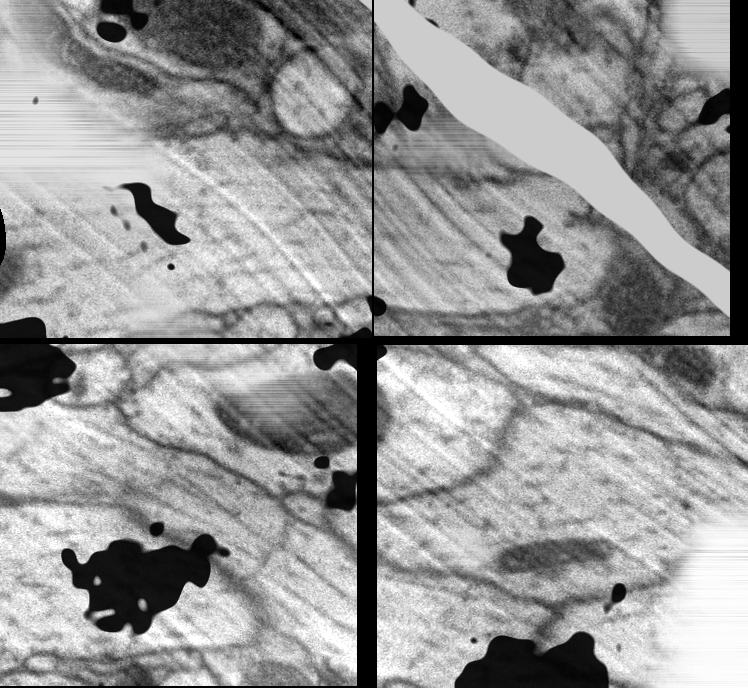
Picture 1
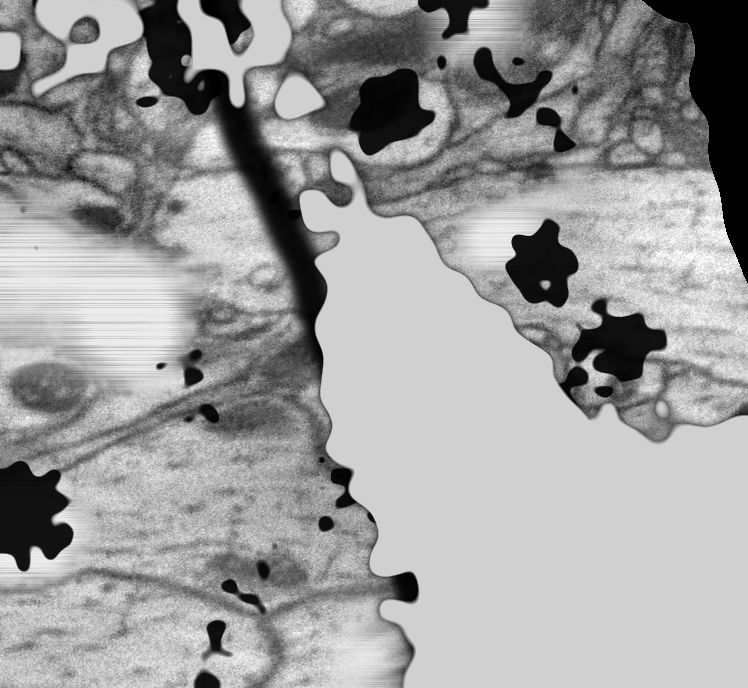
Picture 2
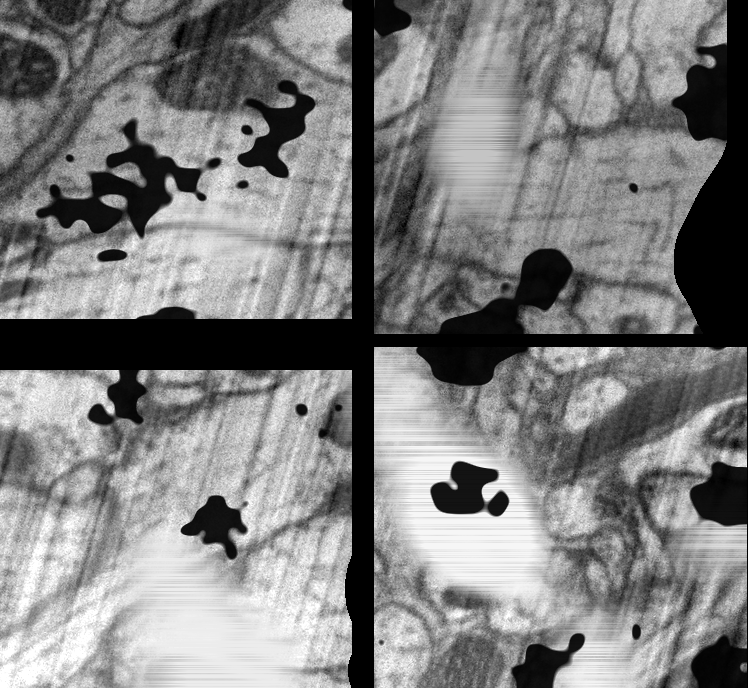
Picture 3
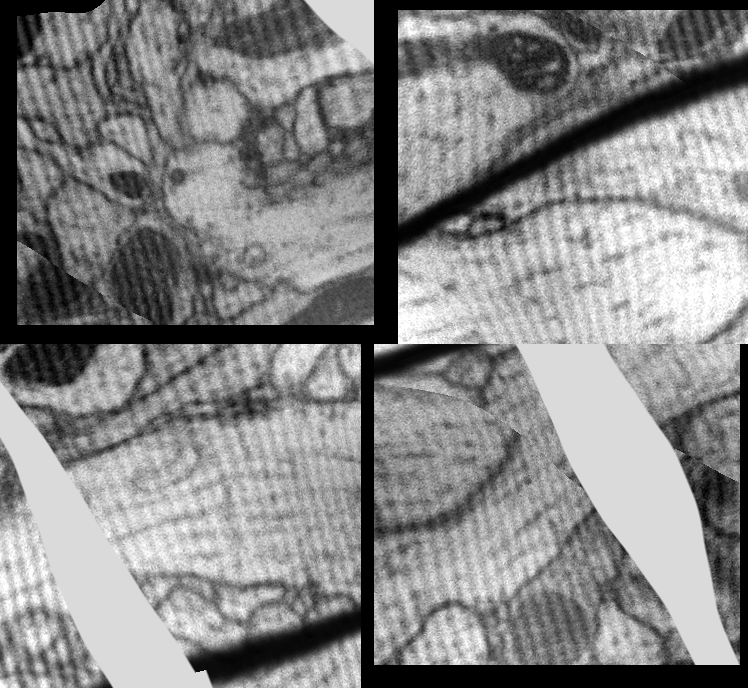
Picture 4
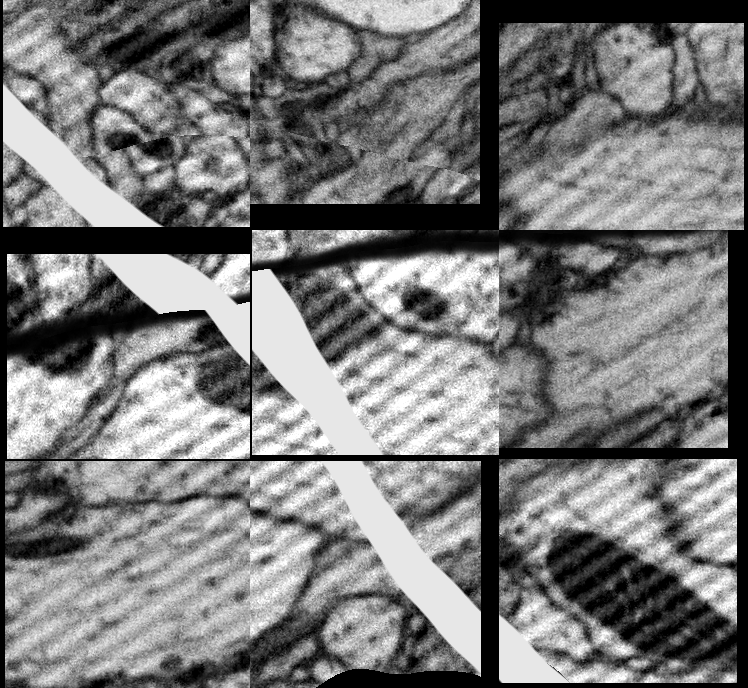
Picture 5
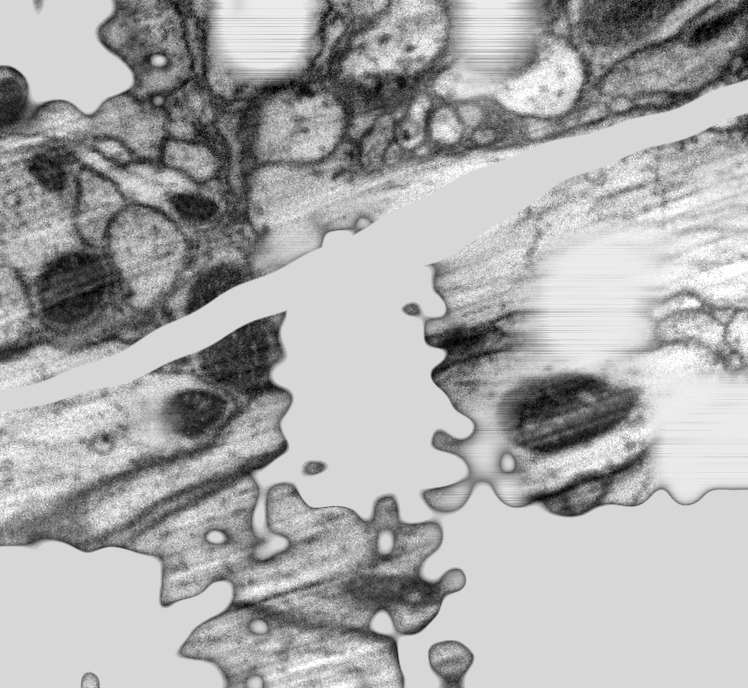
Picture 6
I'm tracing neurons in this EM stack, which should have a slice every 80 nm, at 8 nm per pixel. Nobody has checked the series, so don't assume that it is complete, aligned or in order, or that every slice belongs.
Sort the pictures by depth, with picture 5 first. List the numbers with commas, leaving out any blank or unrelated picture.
5, 3, 4, 2, 6, 1

